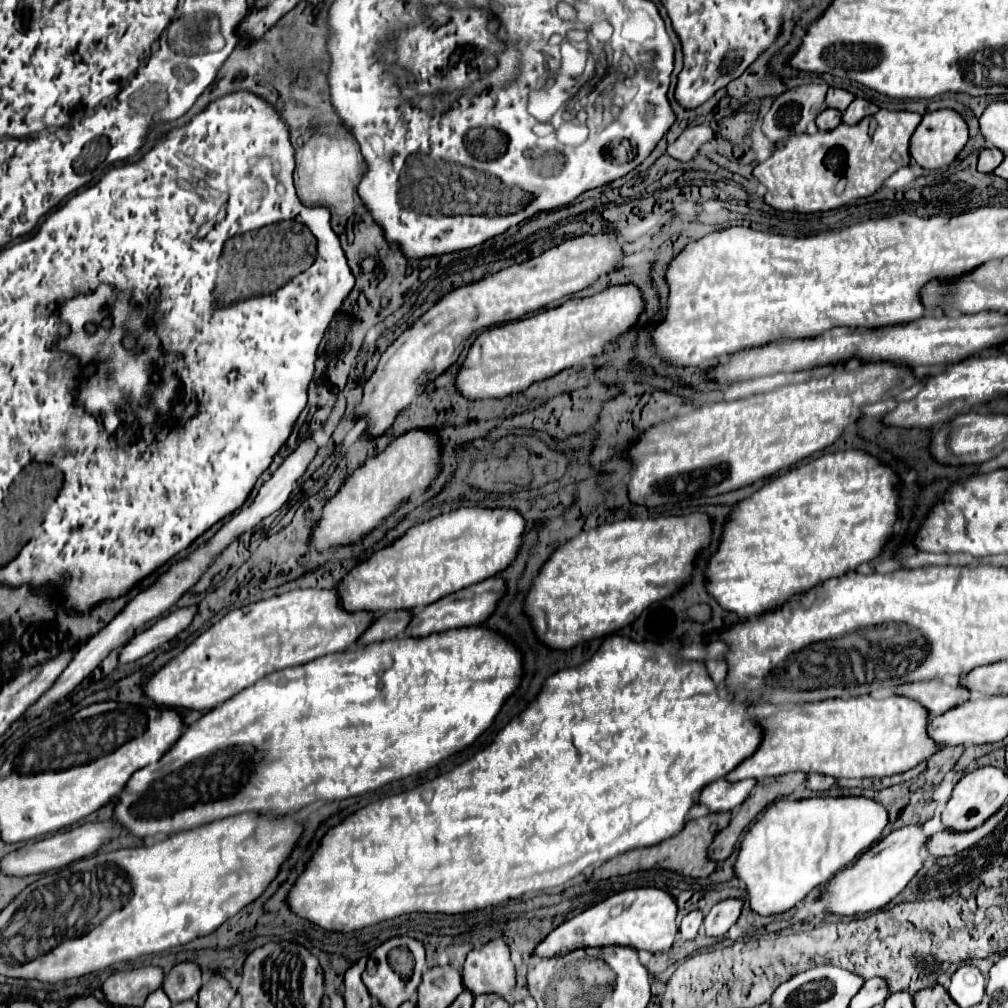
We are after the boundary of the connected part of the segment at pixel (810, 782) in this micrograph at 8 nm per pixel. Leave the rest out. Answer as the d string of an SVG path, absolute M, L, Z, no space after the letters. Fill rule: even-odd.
M808 775L808 779L806 779L806 787L808 787L810 791L816 791L816 793L822 793L822 791L826 791L826 789L832 787L832 785L834 785L834 779L832 779L832 777Z

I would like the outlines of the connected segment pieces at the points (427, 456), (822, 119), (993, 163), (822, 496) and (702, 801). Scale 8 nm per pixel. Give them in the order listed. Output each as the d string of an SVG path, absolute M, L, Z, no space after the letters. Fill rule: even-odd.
M412 429L396 437L386 451L368 459L356 469L340 487L340 491L326 503L322 517L316 521L312 545L324 551L336 545L348 545L370 533L416 489L426 489L440 471L440 447L436 431Z
M824 109L818 117L816 117L816 125L820 131L832 131L842 123L842 113L836 109Z
M984 149L978 159L978 171L992 173L1002 163L1002 159L1004 159L1004 155L998 149Z
M864 451L826 453L772 477L730 511L720 545L704 569L706 591L722 609L752 619L782 607L792 595L798 595L820 581L840 577L848 569L872 561L892 535L892 525L898 519L894 485L894 471Z
M724 779L714 781L714 783L706 785L704 791L700 793L698 805L704 805L712 813L732 811L734 807L740 805L740 801L744 801L744 797L748 797L748 793L754 789L754 785L756 785L754 779L746 779L746 781L738 781L738 783L728 783Z

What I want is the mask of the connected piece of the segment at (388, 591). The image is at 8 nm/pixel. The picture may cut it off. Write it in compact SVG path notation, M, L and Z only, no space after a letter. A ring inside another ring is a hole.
M458 509L452 513L438 515L426 523L410 527L392 545L372 553L368 559L360 561L344 579L338 581L336 593L344 611L402 611L402 609L422 609L450 593L456 593L468 585L480 583L498 571L506 569L516 557L522 545L524 519L512 509Z

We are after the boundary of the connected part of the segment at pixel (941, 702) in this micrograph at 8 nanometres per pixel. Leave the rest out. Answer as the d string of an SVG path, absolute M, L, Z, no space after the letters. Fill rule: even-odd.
M940 679L900 685L900 687L896 687L894 693L908 697L912 701L918 701L932 717L944 713L944 709L958 705L960 701L970 697L970 693L966 689L960 689L960 685L956 685L956 681L940 681Z

